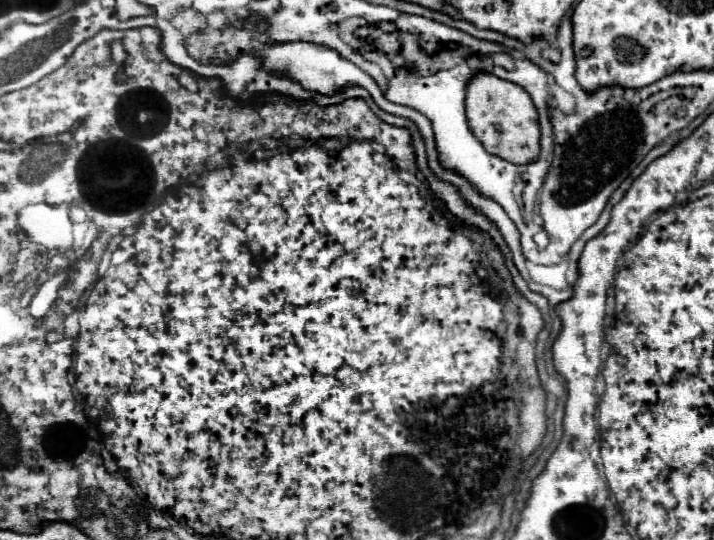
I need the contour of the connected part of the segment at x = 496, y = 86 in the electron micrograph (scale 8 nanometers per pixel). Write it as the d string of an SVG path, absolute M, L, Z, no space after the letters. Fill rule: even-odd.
M477 72L471 76L465 90L465 114L473 136L489 154L515 164L525 164L537 158L541 136L539 116L529 94L521 86L489 72Z

